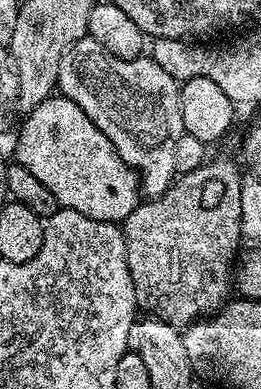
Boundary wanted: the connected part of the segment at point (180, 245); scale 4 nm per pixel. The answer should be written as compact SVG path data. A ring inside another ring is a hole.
M209 158L198 169L183 172L166 193L141 201L134 213L123 221L126 261L130 265L137 304L148 310L145 312L175 327L183 329L189 323L219 311L229 298L228 287L230 291L234 283L234 264L242 244L242 185L245 176L241 164L237 160L236 163L232 159Z

